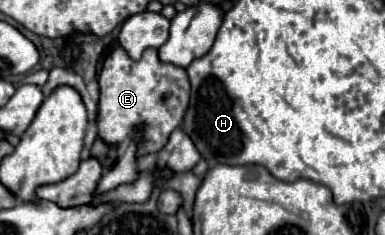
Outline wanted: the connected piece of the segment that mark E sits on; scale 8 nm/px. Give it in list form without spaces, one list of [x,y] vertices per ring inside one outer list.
[[[115,48],[103,62],[99,74],[99,136],[107,144],[121,144],[127,136],[139,138],[133,128],[147,124],[145,142],[139,148],[139,156],[145,152],[157,152],[165,146],[169,134],[181,124],[189,106],[189,78],[185,70],[177,70],[171,64],[163,64],[155,48],[147,48],[141,60],[133,62],[123,48]]]

